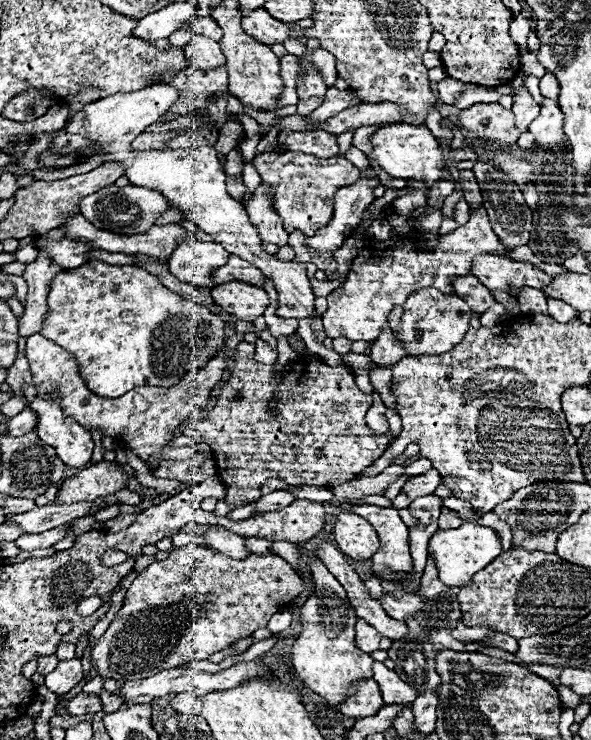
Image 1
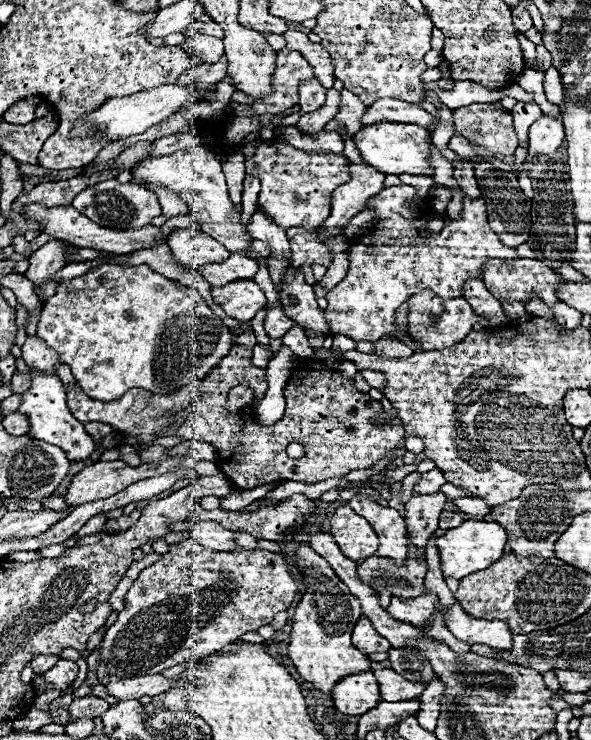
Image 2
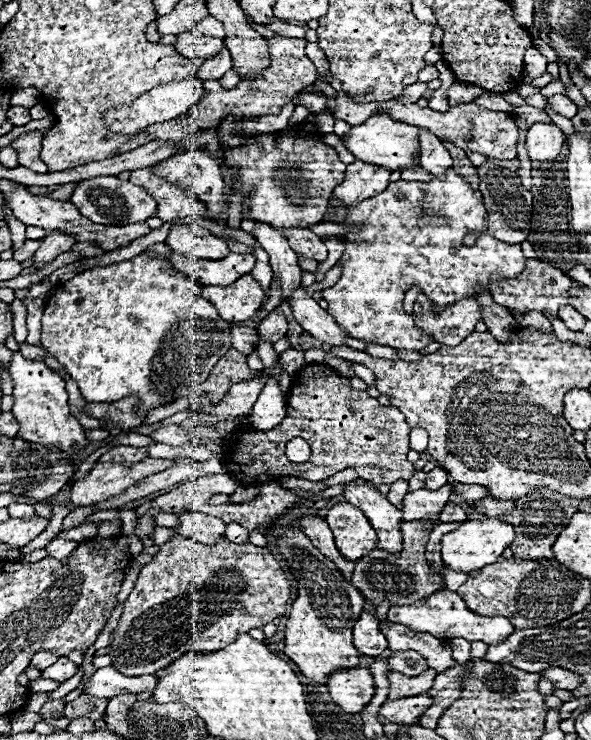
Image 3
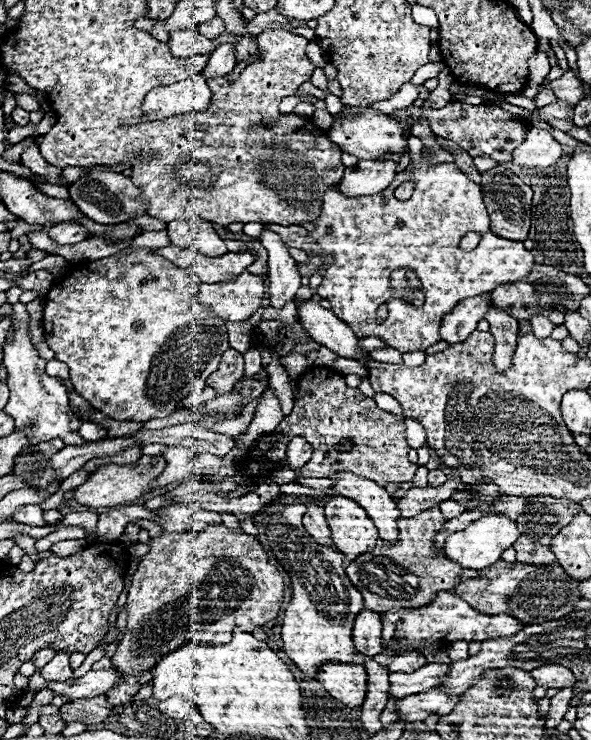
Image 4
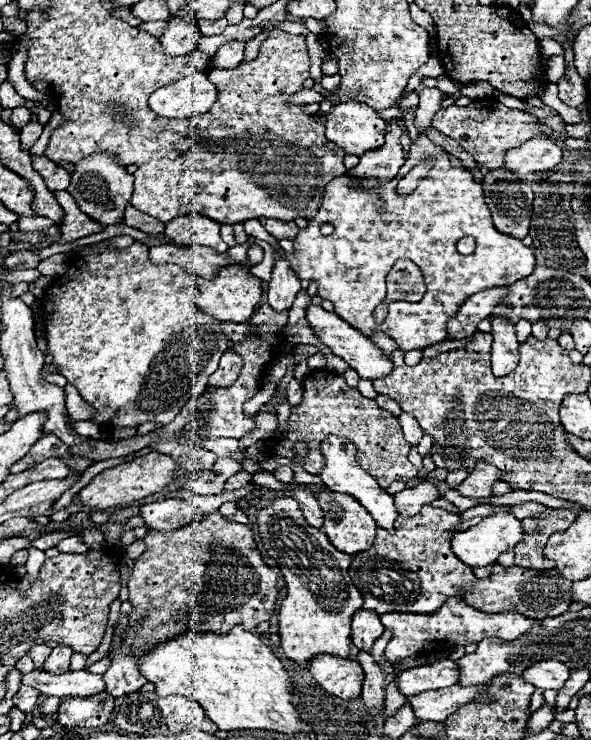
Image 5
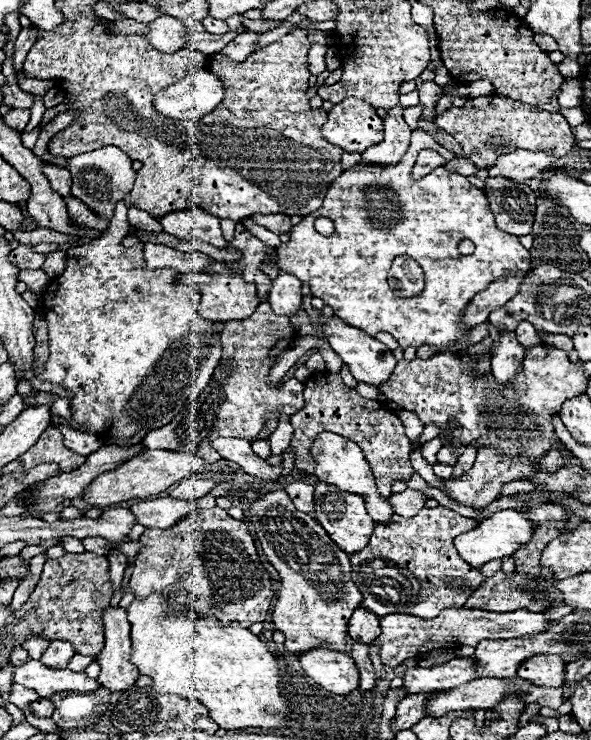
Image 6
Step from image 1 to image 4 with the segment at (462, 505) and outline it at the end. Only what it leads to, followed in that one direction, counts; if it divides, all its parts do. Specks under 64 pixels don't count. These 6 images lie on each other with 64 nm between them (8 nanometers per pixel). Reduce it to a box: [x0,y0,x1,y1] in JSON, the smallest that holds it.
[492,498,528,518]

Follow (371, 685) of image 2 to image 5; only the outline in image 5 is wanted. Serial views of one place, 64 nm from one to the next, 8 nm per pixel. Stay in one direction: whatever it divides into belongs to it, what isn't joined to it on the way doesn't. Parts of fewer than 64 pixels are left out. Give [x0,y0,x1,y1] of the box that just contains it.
[308,654,364,700]

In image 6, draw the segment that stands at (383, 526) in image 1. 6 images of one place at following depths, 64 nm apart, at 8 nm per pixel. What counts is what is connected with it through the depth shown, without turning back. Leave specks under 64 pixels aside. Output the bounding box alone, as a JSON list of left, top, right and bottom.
[310,432,392,522]

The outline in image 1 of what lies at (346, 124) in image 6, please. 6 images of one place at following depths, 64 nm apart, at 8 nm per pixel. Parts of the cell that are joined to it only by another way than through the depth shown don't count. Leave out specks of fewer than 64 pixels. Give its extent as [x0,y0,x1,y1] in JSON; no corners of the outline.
[370,124,444,184]

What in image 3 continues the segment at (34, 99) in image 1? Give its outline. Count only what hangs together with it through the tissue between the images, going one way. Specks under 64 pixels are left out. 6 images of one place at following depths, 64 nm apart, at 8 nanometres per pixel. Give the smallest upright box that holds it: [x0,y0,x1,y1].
[8,106,30,126]

